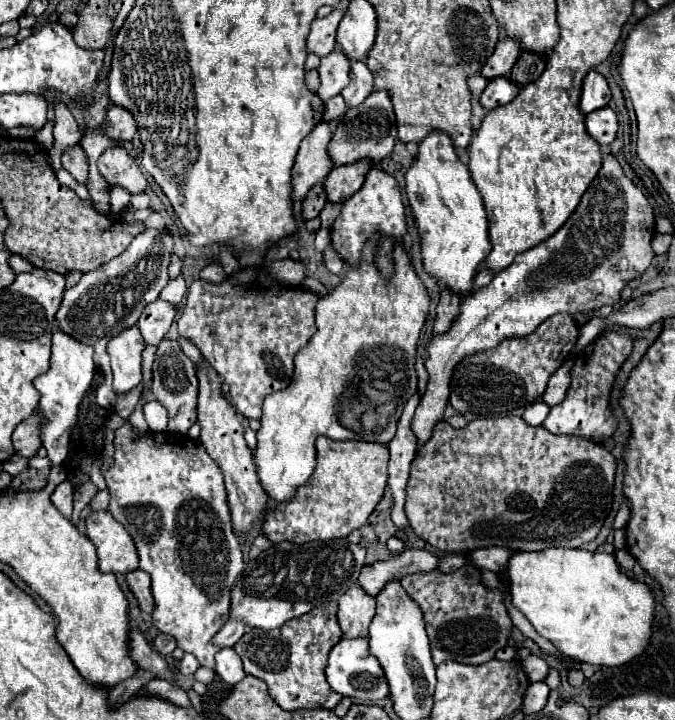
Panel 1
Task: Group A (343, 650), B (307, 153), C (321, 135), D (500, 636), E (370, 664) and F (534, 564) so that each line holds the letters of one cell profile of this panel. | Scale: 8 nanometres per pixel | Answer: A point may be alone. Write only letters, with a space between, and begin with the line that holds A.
A E
B C
D
F

